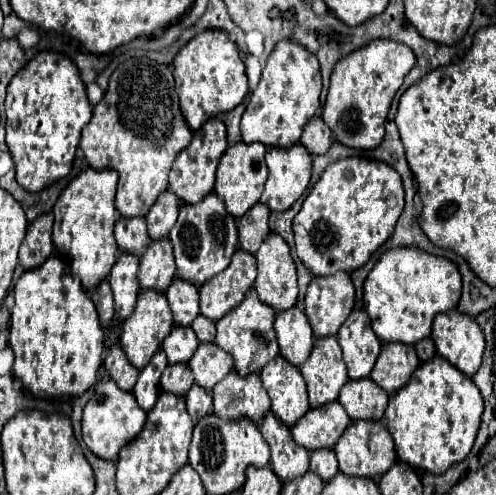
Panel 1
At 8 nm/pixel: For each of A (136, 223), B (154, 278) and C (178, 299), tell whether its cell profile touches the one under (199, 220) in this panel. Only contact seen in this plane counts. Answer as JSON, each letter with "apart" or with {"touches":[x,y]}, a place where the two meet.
{"A":"apart","B":{"touches":[172,255]},"C":{"touches":[187,281]}}

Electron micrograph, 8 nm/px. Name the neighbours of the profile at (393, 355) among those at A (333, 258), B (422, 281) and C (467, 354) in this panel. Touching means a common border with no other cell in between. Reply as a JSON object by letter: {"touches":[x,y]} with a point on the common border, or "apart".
{"A":"apart","B":{"touches":[399,341]},"C":"apart"}

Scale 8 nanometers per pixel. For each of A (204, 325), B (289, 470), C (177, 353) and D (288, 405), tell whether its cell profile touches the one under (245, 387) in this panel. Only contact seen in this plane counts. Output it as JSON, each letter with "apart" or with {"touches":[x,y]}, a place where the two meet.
{"A":"apart","B":{"touches":[263,416]},"C":"apart","D":{"touches":[265,390]}}

